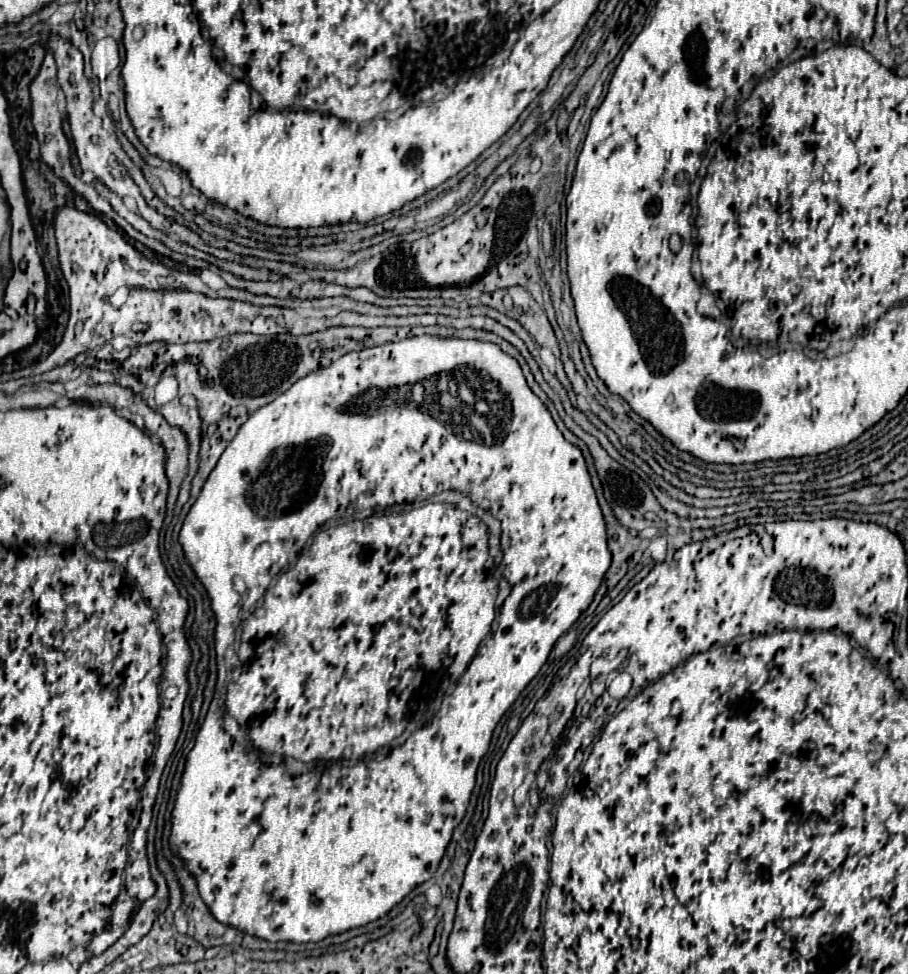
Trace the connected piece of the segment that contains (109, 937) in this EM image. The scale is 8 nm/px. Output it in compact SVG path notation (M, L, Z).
M112 927L111 930L104 930L100 934L97 934L94 939L88 945L88 951L93 956L100 955L108 947L113 945L124 933L124 928Z

